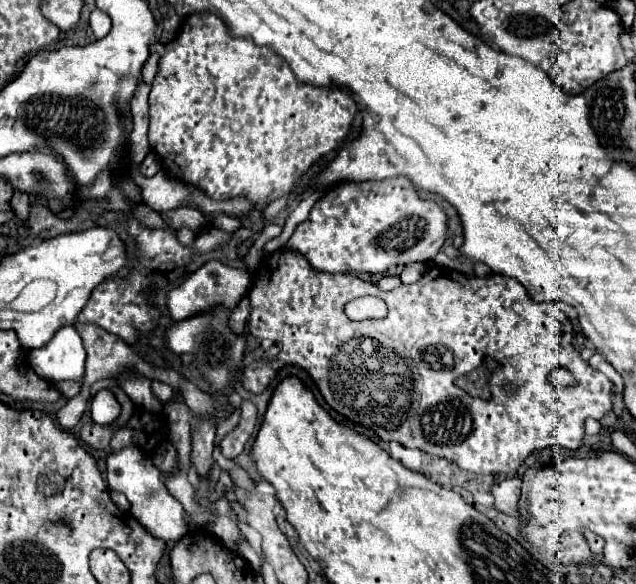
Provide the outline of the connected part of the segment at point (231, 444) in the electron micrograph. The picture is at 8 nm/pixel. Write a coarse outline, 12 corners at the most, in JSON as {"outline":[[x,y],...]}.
{"outline":[[245,400],[237,428],[221,442],[231,460],[243,452],[257,424],[257,408]]}

